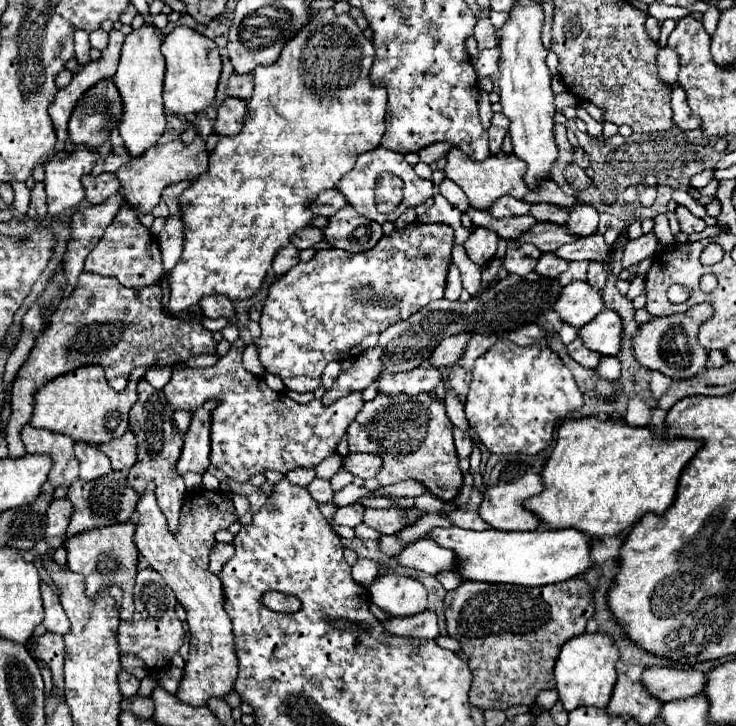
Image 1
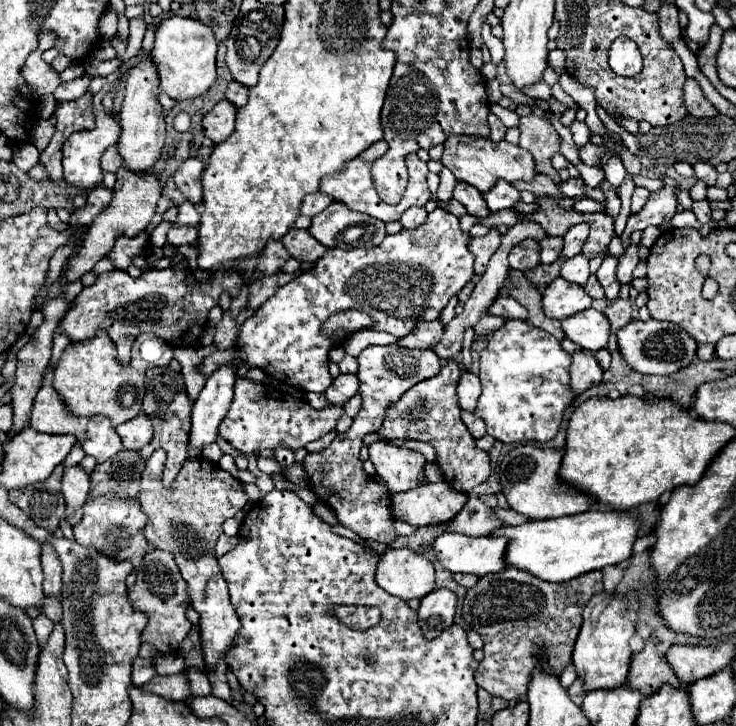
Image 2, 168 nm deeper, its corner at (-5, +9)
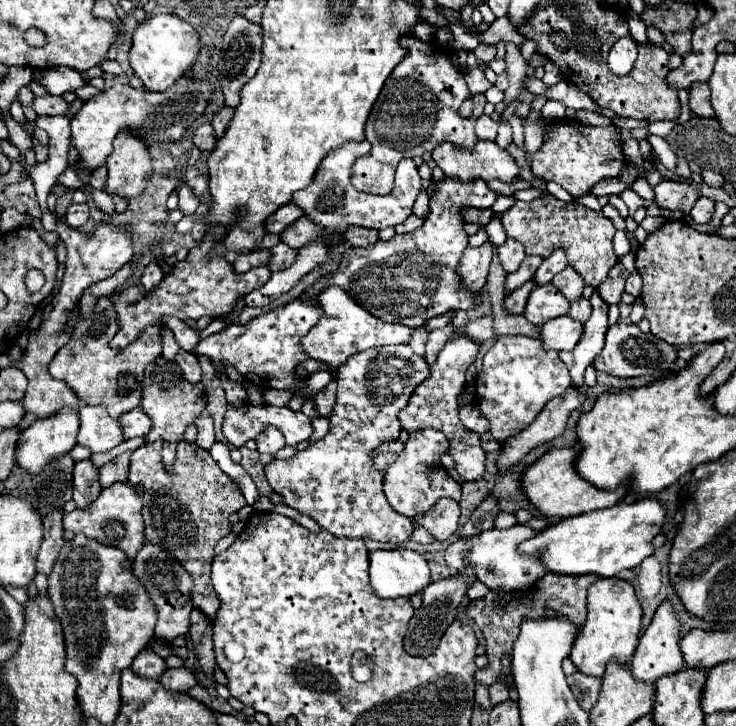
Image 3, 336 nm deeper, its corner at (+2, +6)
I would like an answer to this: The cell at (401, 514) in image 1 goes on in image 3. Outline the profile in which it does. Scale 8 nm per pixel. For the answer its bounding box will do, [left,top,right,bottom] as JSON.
[415,499,459,541]

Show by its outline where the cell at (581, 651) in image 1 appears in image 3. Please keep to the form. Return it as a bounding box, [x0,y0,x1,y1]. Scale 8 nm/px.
[571,579,643,677]

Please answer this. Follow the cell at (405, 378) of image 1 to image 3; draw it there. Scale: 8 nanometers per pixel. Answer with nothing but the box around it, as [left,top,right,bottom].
[265,345,429,543]

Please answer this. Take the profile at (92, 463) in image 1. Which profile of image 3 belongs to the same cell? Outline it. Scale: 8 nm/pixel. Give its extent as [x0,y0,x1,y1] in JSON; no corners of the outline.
[77,407,123,453]

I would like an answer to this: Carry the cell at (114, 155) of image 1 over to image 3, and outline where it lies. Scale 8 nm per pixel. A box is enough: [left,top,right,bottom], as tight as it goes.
[89,165,107,189]

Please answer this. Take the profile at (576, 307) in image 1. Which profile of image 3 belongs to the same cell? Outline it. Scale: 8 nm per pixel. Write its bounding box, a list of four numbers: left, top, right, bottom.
[523,283,569,325]

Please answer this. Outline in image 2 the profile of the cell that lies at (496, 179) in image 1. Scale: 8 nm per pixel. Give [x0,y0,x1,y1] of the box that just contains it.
[442,136,536,194]

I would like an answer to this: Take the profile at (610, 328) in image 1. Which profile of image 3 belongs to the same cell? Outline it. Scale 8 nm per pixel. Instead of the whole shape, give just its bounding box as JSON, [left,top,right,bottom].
[539,315,583,351]

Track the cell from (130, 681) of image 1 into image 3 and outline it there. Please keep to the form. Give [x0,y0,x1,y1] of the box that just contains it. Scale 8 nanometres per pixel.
[131,649,167,679]

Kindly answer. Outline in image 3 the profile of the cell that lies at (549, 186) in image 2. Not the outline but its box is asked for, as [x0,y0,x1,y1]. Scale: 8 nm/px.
[489,181,531,195]

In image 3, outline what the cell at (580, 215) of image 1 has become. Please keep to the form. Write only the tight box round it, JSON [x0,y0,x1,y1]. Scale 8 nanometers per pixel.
[533,249,567,285]

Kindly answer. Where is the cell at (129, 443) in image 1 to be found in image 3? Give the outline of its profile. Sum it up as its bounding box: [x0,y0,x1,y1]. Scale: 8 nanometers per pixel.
[119,407,151,439]

